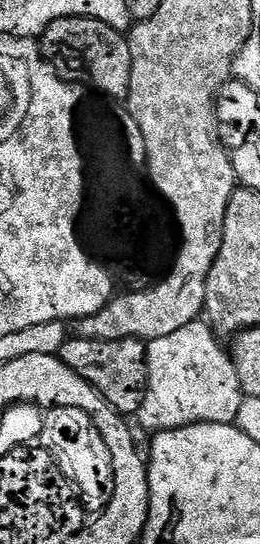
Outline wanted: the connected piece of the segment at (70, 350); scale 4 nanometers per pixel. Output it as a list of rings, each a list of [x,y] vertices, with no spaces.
[[[73,335],[65,340],[60,351],[60,359],[79,375],[87,379],[115,412],[122,415],[136,415],[143,407],[147,395],[149,359],[146,342],[139,339],[83,339]]]

